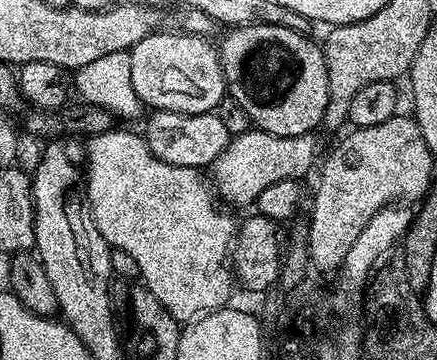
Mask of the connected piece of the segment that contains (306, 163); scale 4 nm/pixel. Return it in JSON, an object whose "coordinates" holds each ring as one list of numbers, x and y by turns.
{"coordinates":[[247,128,244,134,236,133,225,152,221,152,209,167,209,178,218,197,228,207,247,206,250,202,251,205,258,203,261,192,265,192,269,184,277,184,277,180,303,180,314,166,316,169,324,153,319,136,315,132,301,136,273,136,258,128]]}

